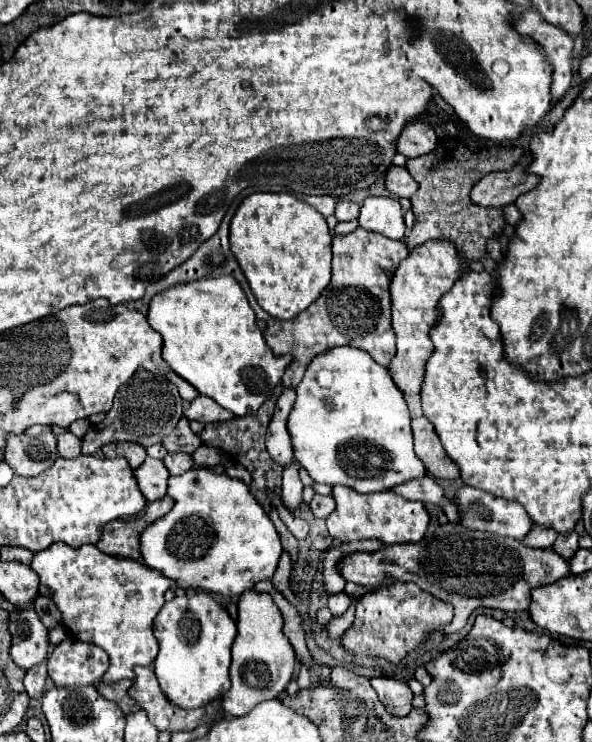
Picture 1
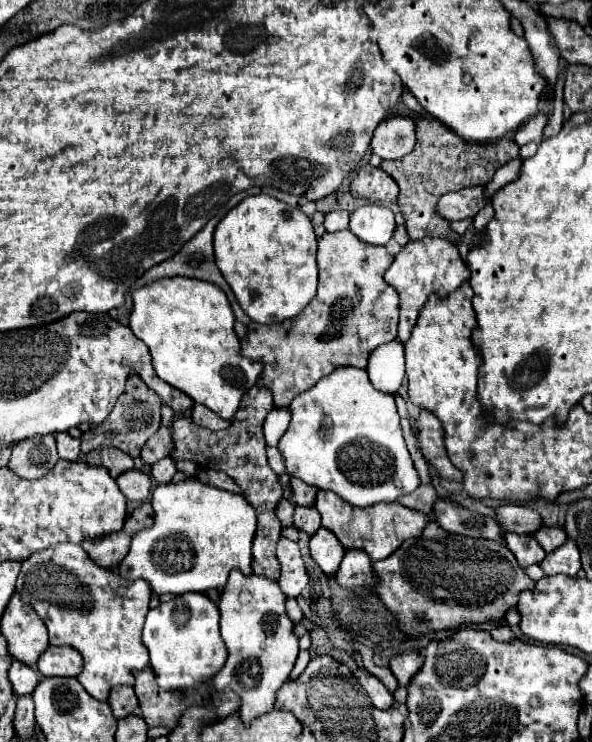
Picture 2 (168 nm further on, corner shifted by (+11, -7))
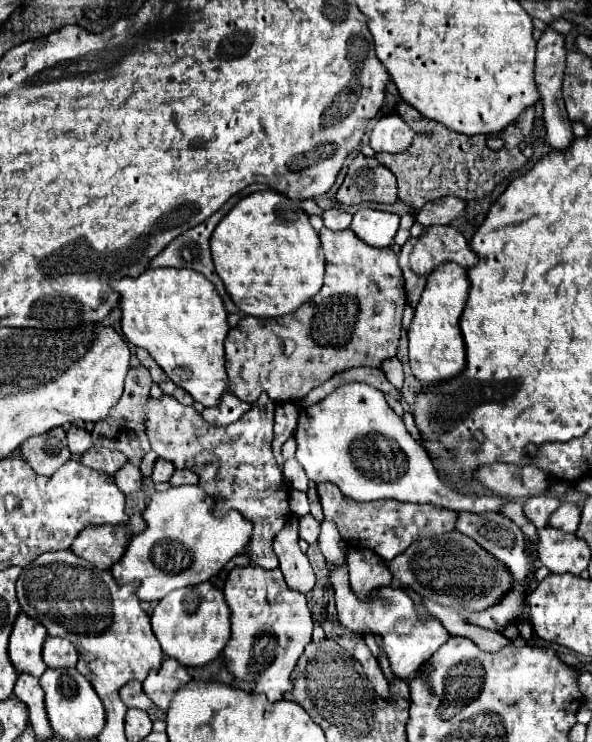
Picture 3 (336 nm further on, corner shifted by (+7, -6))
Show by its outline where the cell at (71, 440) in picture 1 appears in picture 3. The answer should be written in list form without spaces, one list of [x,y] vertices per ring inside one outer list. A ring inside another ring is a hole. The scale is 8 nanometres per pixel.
[[[76,425],[68,427],[66,429],[66,435],[68,435],[68,449],[72,455],[80,457],[92,443],[90,443],[90,433],[86,429],[80,429]]]

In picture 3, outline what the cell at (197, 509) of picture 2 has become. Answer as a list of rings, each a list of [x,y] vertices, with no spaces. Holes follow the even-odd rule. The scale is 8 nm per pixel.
[[[198,485],[170,487],[164,493],[154,493],[150,499],[150,505],[142,513],[142,517],[146,521],[146,529],[140,535],[132,537],[124,557],[116,565],[112,565],[110,573],[114,575],[114,579],[120,585],[130,585],[130,583],[138,585],[136,595],[142,601],[160,601],[174,589],[212,581],[230,559],[244,553],[244,549],[248,547],[248,541],[252,537],[252,521],[246,521],[246,517],[236,509],[218,513],[218,503],[220,503],[220,499],[206,495],[204,489],[200,489]]]

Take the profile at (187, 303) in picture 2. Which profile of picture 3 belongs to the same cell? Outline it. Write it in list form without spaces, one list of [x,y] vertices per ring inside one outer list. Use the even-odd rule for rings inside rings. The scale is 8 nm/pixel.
[[[146,269],[136,279],[112,279],[110,285],[120,293],[122,331],[126,339],[136,347],[146,349],[164,369],[164,373],[178,387],[188,391],[194,401],[202,403],[204,407],[218,407],[222,393],[228,391],[228,375],[224,369],[224,337],[228,335],[230,327],[224,301],[216,293],[216,287],[192,269]]]

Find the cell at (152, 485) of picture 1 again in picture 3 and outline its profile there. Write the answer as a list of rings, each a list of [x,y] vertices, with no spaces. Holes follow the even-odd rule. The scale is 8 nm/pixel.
[[[126,463],[118,473],[114,473],[116,485],[128,495],[128,493],[136,493],[142,491],[144,481],[142,481],[142,473],[138,467],[134,467],[132,463]]]

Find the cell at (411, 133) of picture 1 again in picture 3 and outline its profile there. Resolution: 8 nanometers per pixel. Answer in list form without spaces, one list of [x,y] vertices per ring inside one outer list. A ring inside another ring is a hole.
[[[384,115],[376,121],[370,133],[370,147],[376,153],[400,153],[410,149],[414,133],[400,115]]]

